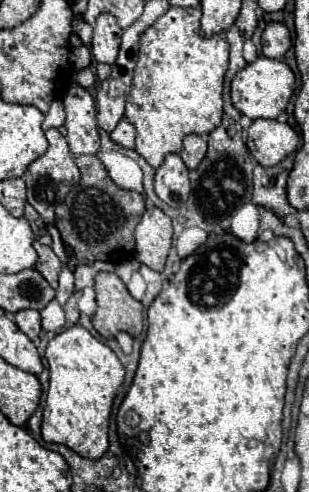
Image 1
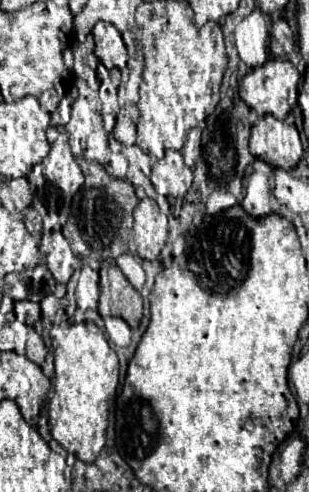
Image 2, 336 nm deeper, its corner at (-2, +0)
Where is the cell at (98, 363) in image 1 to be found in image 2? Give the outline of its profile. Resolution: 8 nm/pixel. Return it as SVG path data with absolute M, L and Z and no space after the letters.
M62 322L50 330L54 348L54 396L48 404L52 438L82 462L94 462L106 444L108 408L118 386L118 356L92 322Z

